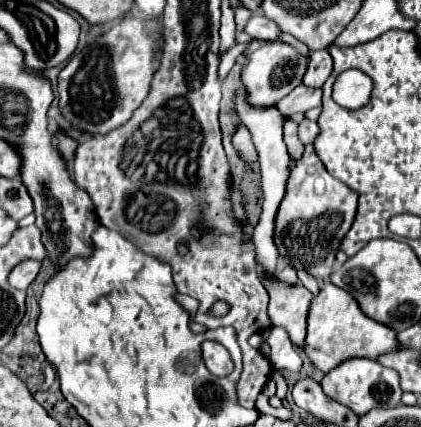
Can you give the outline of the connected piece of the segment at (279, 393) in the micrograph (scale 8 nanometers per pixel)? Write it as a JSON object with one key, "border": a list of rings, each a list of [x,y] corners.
{"border":[[[273,369],[271,378],[276,383],[276,396],[279,397],[280,399],[284,399],[289,390],[284,377],[281,375],[279,370]]]}

